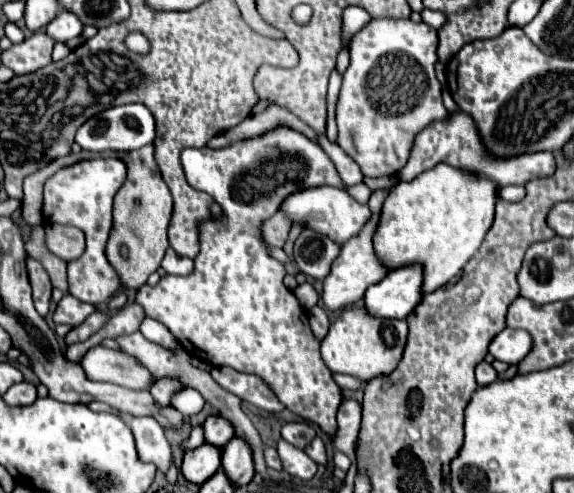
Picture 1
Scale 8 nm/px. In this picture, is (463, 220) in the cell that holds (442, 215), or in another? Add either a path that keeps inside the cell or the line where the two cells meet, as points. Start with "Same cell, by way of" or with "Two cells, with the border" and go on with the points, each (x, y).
Same cell, by way of (452, 223)

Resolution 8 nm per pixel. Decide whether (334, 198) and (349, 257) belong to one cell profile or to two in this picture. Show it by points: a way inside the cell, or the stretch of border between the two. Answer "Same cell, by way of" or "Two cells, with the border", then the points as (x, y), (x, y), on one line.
Two cells, with the border (341, 245), (350, 238), (357, 236), (360, 230), (369, 222), (371, 210), (368, 205)

